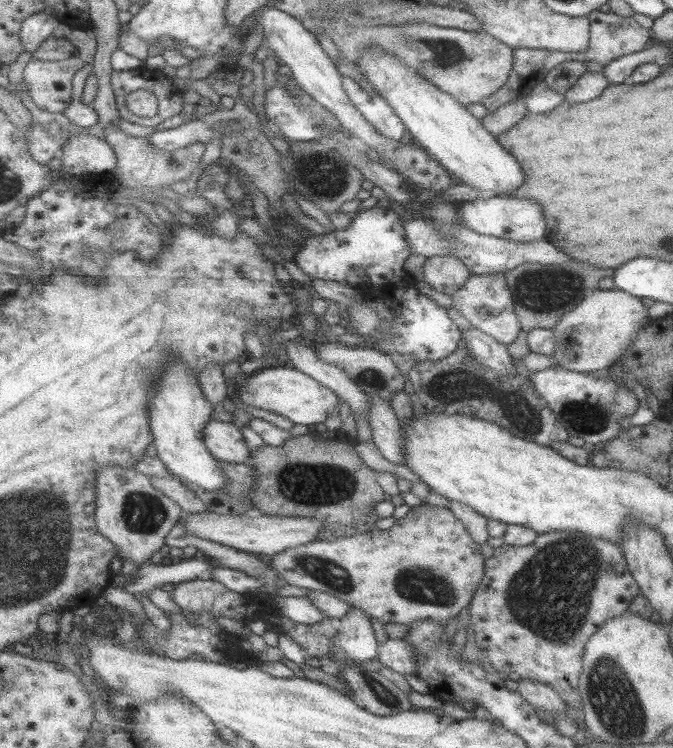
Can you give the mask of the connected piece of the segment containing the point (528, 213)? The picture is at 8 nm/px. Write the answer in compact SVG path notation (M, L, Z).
M480 195L473 201L463 201L461 208L465 226L479 234L495 236L515 242L535 242L545 238L547 222L543 214L543 206L531 200L521 200L513 196Z

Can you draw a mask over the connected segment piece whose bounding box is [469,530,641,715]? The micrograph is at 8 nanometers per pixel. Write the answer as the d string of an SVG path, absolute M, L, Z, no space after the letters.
M558 530L539 534L537 540L533 544L530 544L531 546L512 546L507 543L504 545L496 548L493 558L487 559L485 576L469 605L471 622L480 658L483 663L486 663L493 671L497 671L500 675L505 675L508 672L516 672L521 678L533 679L534 681L552 686L564 698L571 711L575 715L578 715L582 702L582 697L578 693L578 678L582 674L582 652L585 644L596 630L602 628L602 625L607 620L611 620L615 616L621 616L620 614L629 610L630 605L633 604L633 598L641 594L638 583L630 573L630 569L626 566L625 556L623 556L617 544L597 537L590 537L577 530Z

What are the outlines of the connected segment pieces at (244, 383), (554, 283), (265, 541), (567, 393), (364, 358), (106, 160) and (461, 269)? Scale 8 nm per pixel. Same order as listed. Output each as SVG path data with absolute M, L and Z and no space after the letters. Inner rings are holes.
M266 364L256 374L241 377L236 390L243 404L258 406L277 414L286 416L295 424L319 424L325 422L329 416L337 417L338 394L330 387L315 380L311 375L305 374L298 368L286 368Z
M577 261L563 264L530 262L508 271L507 277L522 330L528 334L534 328L554 329L584 296L597 288L597 280L603 278L603 270L590 264L577 264Z
M201 512L201 514L184 513L180 518L179 525L185 527L189 535L218 542L225 546L232 546L237 550L253 553L267 559L276 557L289 550L291 547L301 546L308 542L319 539L321 532L327 531L328 525L321 521L302 517L279 517L262 515L259 518L249 518L247 514L217 514L215 512Z
M556 365L529 375L529 382L535 385L537 392L549 403L558 419L567 427L570 436L577 436L593 446L614 439L623 429L617 424L619 420L633 414L638 407L638 401L631 390L621 381L613 381L611 377L597 379L591 373Z
M336 342L319 343L314 347L319 353L321 360L325 360L327 364L334 364L339 368L344 368L348 375L368 394L381 396L382 399L390 400L392 396L405 388L405 376L401 374L401 370L397 368L397 364L393 362L393 358L389 353L384 353L377 348L358 348L356 346L346 346L345 344Z
M72 134L63 144L63 156L58 176L81 175L85 173L113 174L116 169L117 155L115 149L109 145L105 138L95 134Z
M453 255L426 257L422 264L424 281L435 291L449 296L462 289L472 273L459 257Z

